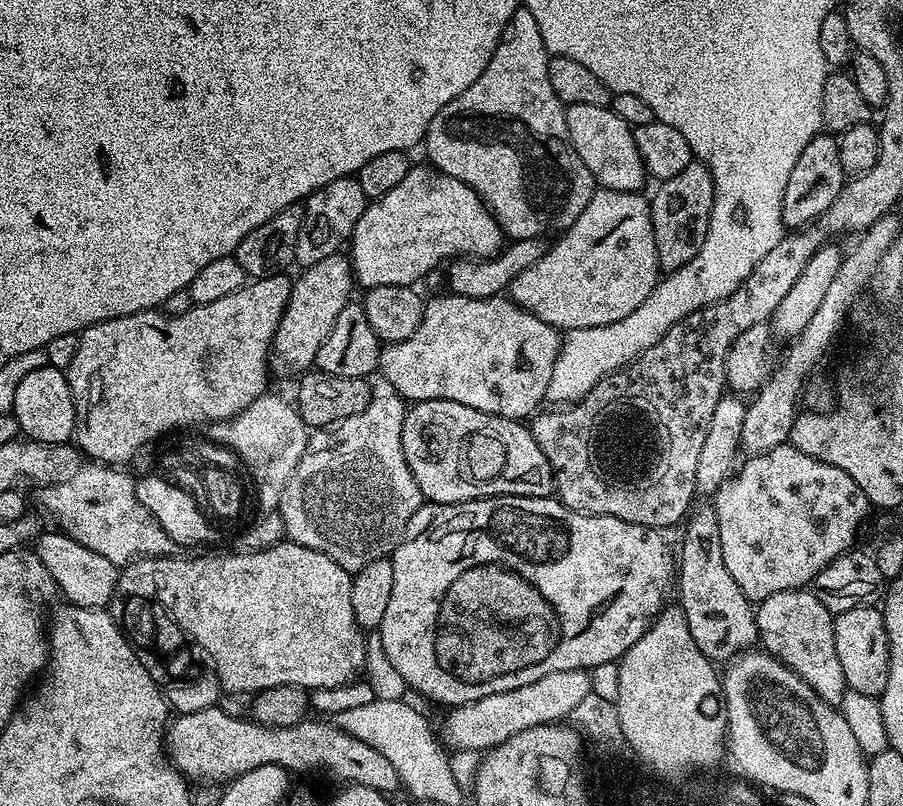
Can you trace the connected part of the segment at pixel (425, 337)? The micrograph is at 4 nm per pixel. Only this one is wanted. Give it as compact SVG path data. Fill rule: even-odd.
M445 295L436 296L425 303L422 322L418 330L410 334L410 338L397 344L389 344L381 351L379 375L382 374L388 379L388 384L392 387L389 389L395 395L408 402L462 402L462 406L474 406L474 410L482 410L486 414L527 421L541 407L539 404L545 403L550 386L550 373L553 372L554 362L560 353L561 333L542 322L542 318L524 311L511 298L503 295L481 300Z

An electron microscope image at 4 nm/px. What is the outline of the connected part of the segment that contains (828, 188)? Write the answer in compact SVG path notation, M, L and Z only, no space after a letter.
M821 134L806 142L806 150L798 154L798 162L794 162L794 170L790 170L790 182L786 182L782 206L785 229L799 230L816 223L821 214L828 212L830 206L834 206L834 198L838 198L845 183L839 139L832 134Z

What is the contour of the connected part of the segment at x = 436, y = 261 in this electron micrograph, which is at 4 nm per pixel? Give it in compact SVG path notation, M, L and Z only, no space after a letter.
M423 166L424 168L409 167L406 178L402 178L402 182L398 182L398 186L394 186L394 190L390 190L390 194L381 196L379 200L373 200L365 207L362 218L358 218L358 226L354 226L352 231L352 239L350 241L350 259L352 262L352 275L357 285L361 284L361 289L367 290L378 286L402 286L403 284L412 286L417 282L423 281L428 273L435 272L441 266L440 260L443 262L451 261L457 257L479 257L487 258L497 255L501 251L502 245L505 243L506 237L500 230L500 223L496 221L496 217L492 215L491 208L484 203L483 198L476 193L470 186L466 186L466 182L458 182L458 178L450 178L445 172L439 172L437 168L431 166Z

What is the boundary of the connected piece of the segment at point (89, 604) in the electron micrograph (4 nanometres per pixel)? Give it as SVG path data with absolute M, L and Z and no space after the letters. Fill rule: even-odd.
M41 531L34 541L34 551L56 583L59 595L64 595L68 604L79 608L107 609L112 595L117 595L118 565L110 562L110 558L102 558L102 554L94 554L94 550L86 550L82 542L74 542L74 538L70 538L65 532Z

